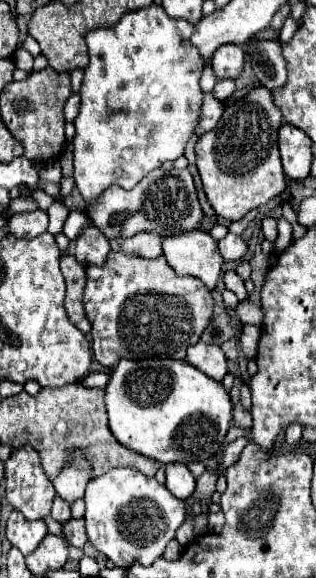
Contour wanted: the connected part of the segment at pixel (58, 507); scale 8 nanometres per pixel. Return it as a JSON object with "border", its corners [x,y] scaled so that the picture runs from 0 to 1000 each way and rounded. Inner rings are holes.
{"border":[[[174,858],[174,865],[168,865],[168,879],[161,879],[161,893],[180,900],[180,903],[212,903],[218,896],[225,896],[225,875],[206,869],[206,865],[193,865],[187,858]]]}

